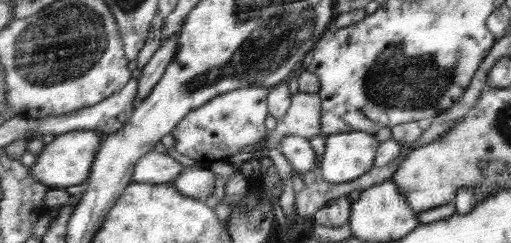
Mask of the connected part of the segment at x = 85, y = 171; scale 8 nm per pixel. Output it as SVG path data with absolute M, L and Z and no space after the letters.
M75 129L74 131L60 134L44 147L37 155L33 175L50 187L67 188L71 185L80 185L86 181L88 175L92 175L93 161L100 152L102 139L105 133L93 129Z

